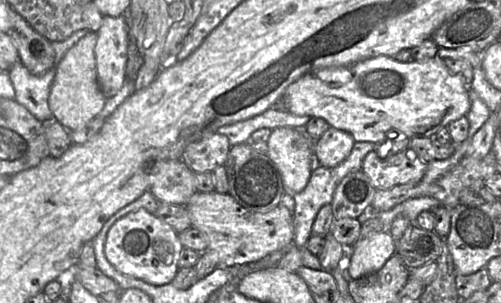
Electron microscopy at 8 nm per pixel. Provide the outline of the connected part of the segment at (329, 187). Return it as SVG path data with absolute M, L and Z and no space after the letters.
M355 142L349 156L337 166L333 168L324 168L322 166L318 166L315 168L312 171L308 184L303 191L294 192L284 188L284 192L289 194L295 200L295 210L293 212L294 244L297 247L302 248L306 245L310 236L312 235L312 226L319 210L324 205L332 203L335 190L343 178L352 172L361 170L363 160L365 159L366 155L369 152L374 151L377 145L379 144L372 142Z

